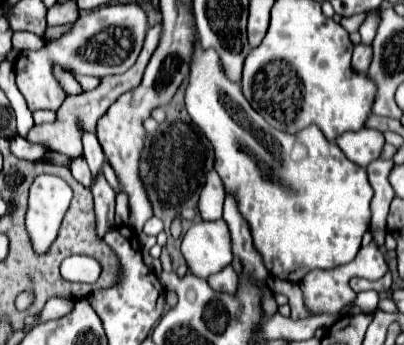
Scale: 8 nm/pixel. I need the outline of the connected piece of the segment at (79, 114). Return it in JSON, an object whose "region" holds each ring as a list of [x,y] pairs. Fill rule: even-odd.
{"region":[[[156,24],[148,30],[146,34],[146,42],[144,42],[144,48],[136,60],[136,64],[130,68],[130,72],[124,72],[124,74],[118,74],[118,76],[104,76],[100,80],[100,86],[90,90],[90,92],[82,92],[78,96],[68,96],[66,102],[62,104],[62,108],[58,110],[58,120],[54,124],[38,124],[34,126],[30,132],[28,132],[28,140],[30,142],[42,142],[42,144],[48,144],[50,150],[54,152],[60,152],[60,154],[66,154],[68,158],[78,158],[82,156],[82,142],[80,142],[80,130],[78,130],[78,120],[82,122],[82,128],[94,132],[96,128],[96,120],[124,94],[124,92],[130,92],[132,88],[136,88],[144,76],[144,70],[146,70],[146,64],[150,60],[150,56],[154,54],[154,48],[158,48],[158,38],[162,34],[162,26]]]}

